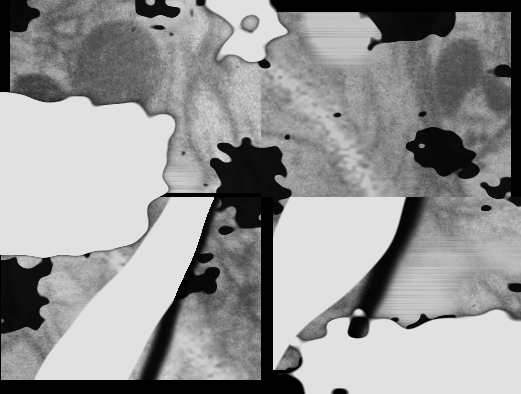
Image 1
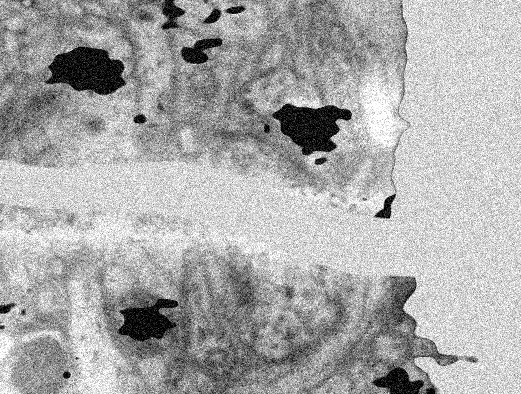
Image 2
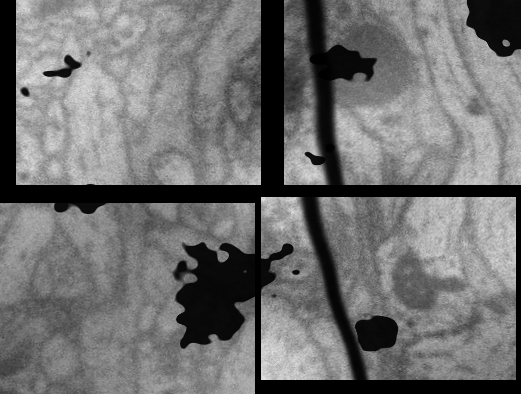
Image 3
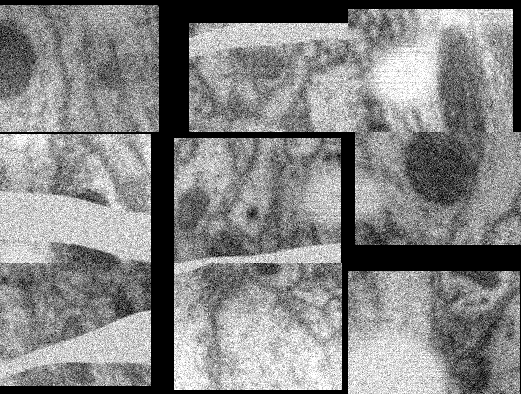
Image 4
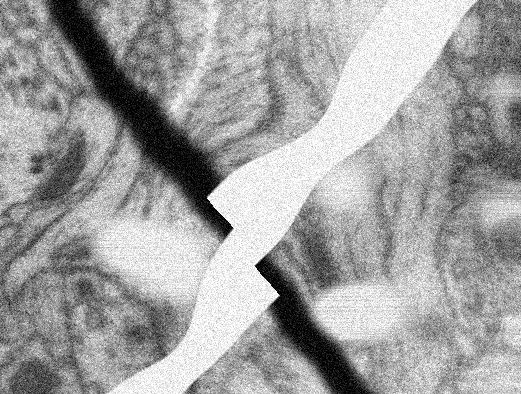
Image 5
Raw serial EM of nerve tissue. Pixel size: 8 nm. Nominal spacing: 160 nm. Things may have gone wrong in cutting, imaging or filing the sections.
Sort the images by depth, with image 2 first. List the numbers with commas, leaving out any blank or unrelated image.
2, 3, 1, 4, 5

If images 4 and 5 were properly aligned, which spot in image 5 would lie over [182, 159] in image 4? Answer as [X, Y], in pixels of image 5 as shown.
[46, 171]

